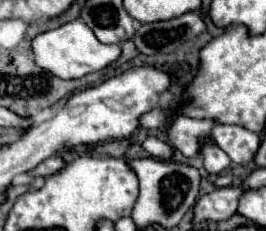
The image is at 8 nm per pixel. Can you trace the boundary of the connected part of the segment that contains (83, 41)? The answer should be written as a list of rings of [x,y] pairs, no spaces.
[[[75,19],[75,21],[59,25],[57,29],[49,29],[49,31],[39,33],[37,37],[33,37],[31,47],[33,47],[35,63],[43,71],[49,71],[51,75],[55,75],[59,79],[79,79],[83,75],[99,71],[99,69],[107,67],[109,63],[113,63],[121,53],[119,45],[99,43],[95,33],[81,19]]]

